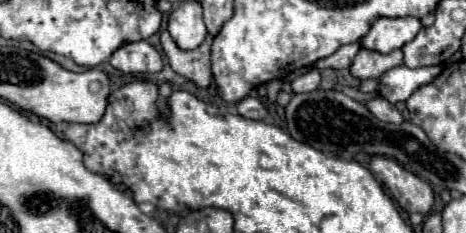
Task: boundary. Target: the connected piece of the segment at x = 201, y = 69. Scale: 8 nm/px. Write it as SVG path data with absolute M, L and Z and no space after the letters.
M161 28L159 30L159 36L161 36L161 46L169 58L169 64L171 68L185 76L187 80L195 82L197 86L201 88L209 88L211 86L211 42L213 42L213 36L209 34L205 38L205 42L191 50L191 52L185 52L185 50L179 50L177 44L171 40L167 28Z

